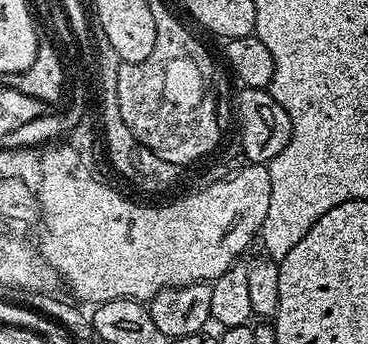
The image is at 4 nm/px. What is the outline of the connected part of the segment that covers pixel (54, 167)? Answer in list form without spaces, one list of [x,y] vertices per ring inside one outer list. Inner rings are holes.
[[[67,142],[51,146],[39,164],[39,215],[43,233],[37,247],[47,264],[53,268],[60,281],[72,292],[76,301],[88,300],[91,306],[104,304],[117,298],[149,302],[166,288],[180,288],[190,284],[206,284],[221,278],[240,259],[251,244],[251,239],[263,231],[265,214],[269,214],[269,170],[265,164],[248,163],[247,168],[227,176],[224,180],[212,179],[208,189],[199,197],[171,204],[171,208],[152,211],[132,207],[118,201],[107,188],[99,188],[98,175],[83,161],[83,156]]]

